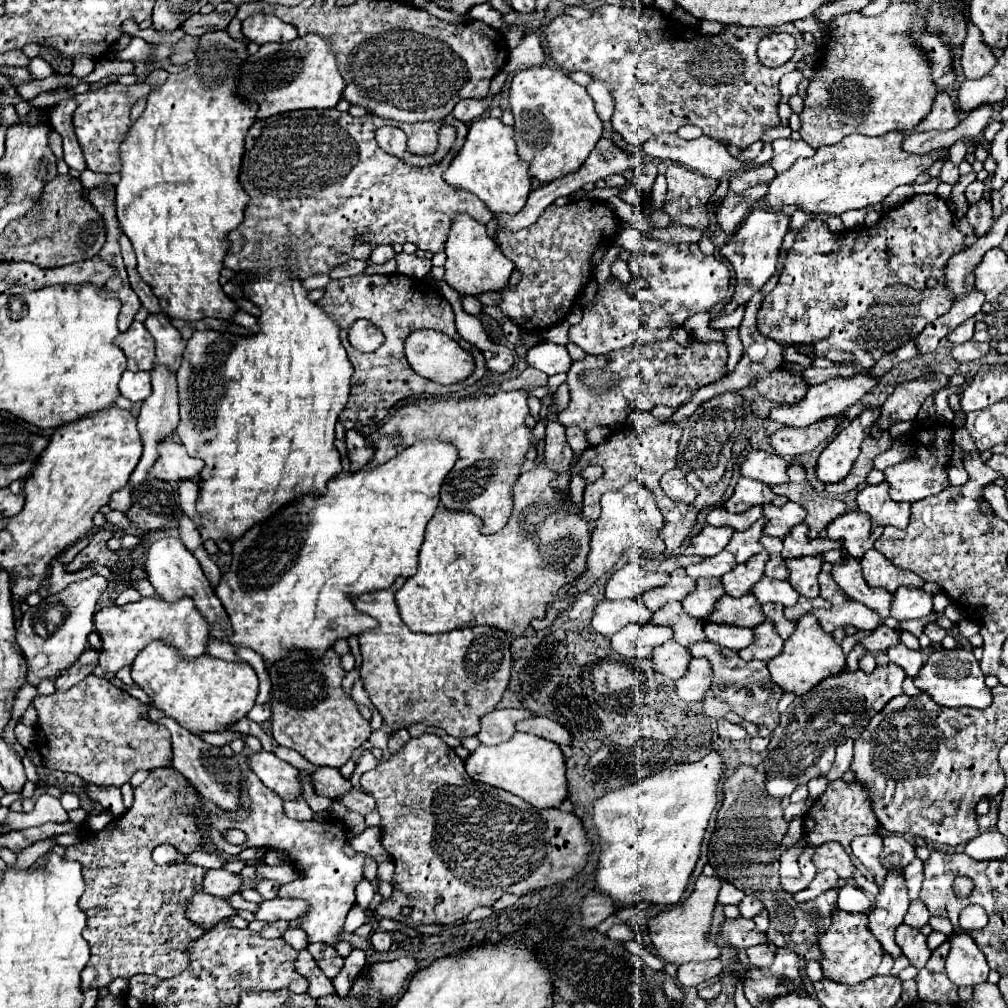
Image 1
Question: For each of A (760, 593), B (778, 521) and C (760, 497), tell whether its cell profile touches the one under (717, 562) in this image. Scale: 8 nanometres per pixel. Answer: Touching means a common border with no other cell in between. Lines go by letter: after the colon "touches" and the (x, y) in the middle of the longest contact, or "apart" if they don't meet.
A: apart
B: apart
C: apart

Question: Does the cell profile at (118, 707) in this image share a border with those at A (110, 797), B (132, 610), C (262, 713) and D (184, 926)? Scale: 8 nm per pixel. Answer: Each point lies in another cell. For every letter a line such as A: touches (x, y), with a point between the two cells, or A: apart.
A: touches (102, 785)
B: touches (99, 675)
C: apart
D: touches (160, 767)

